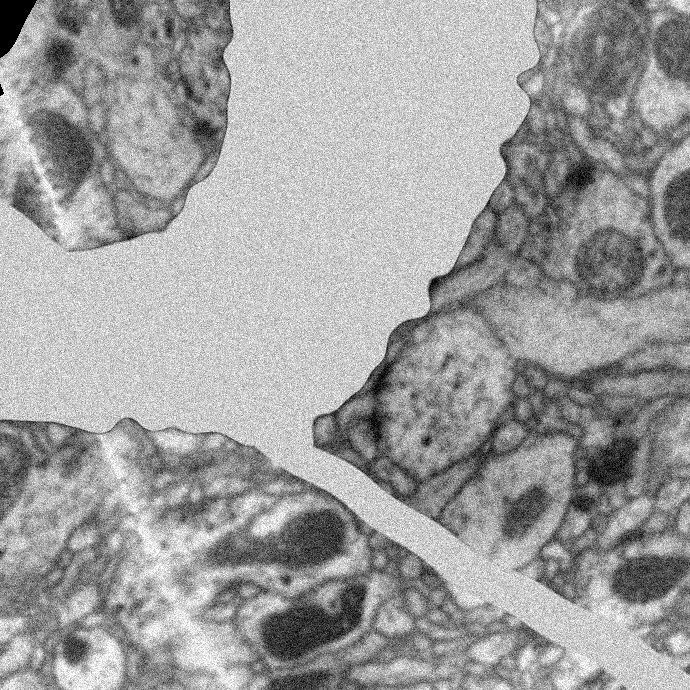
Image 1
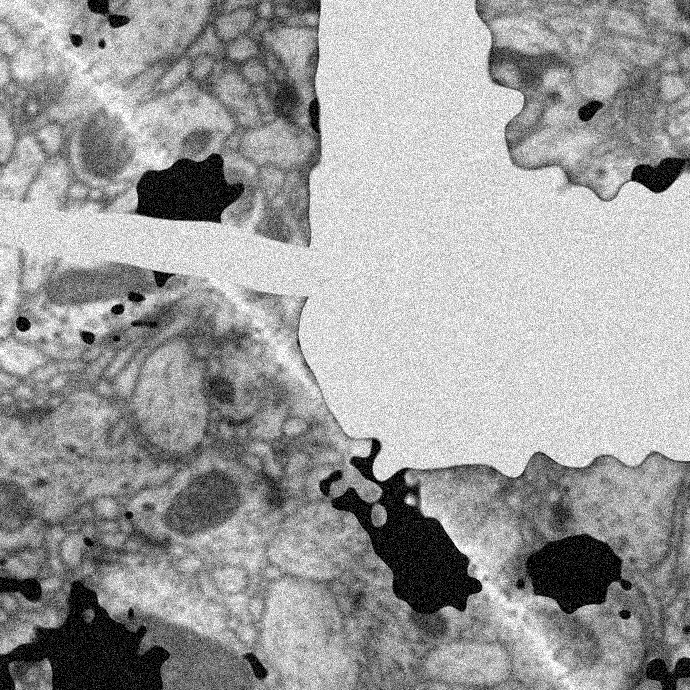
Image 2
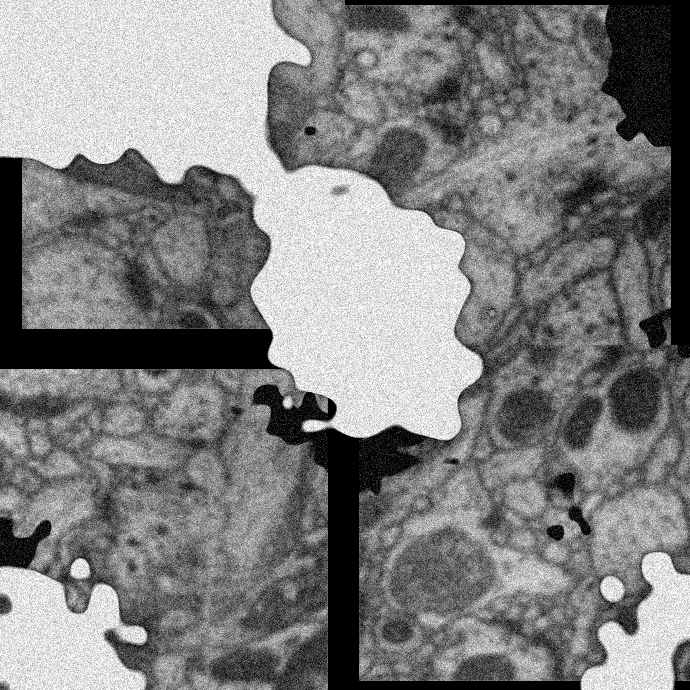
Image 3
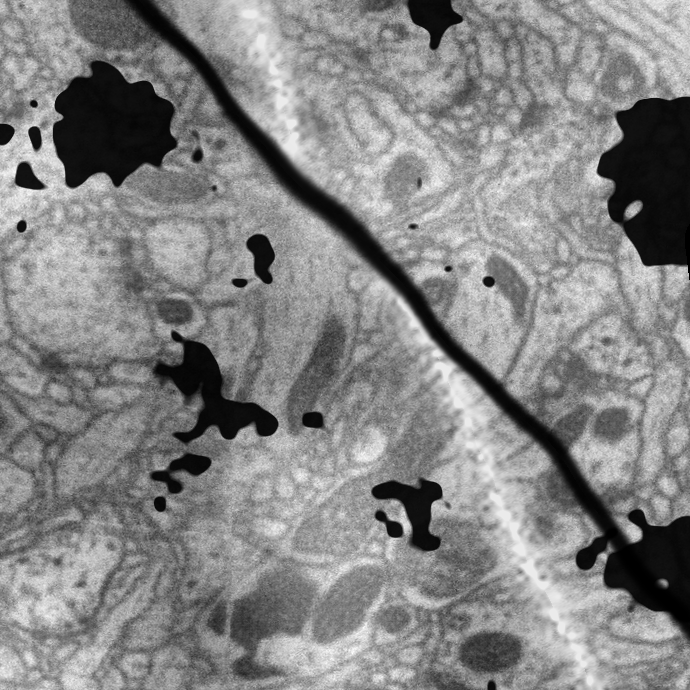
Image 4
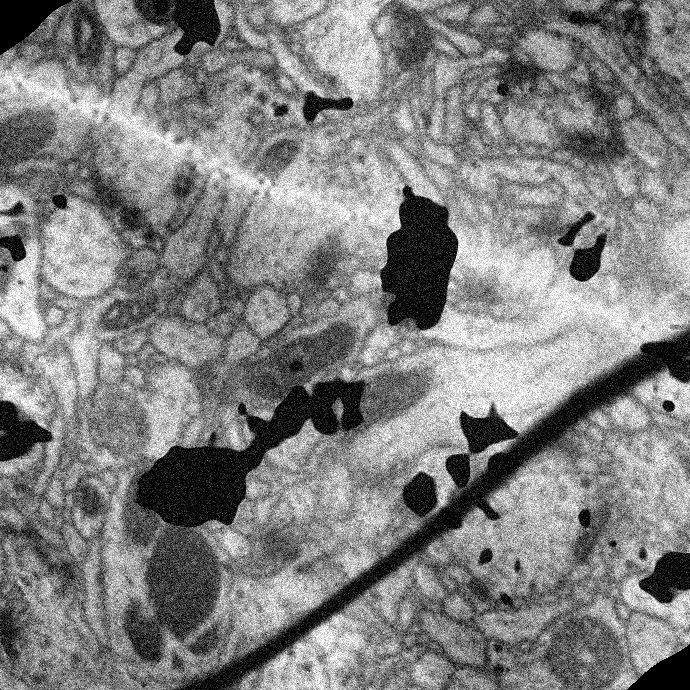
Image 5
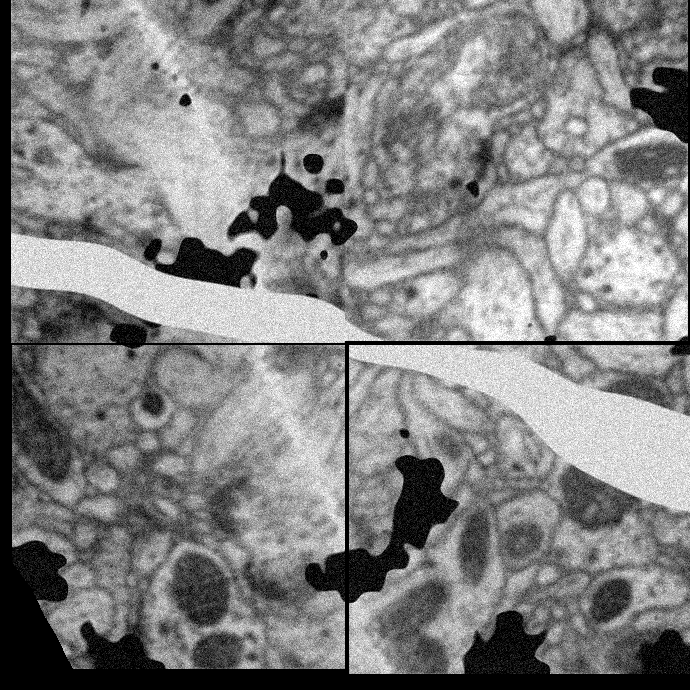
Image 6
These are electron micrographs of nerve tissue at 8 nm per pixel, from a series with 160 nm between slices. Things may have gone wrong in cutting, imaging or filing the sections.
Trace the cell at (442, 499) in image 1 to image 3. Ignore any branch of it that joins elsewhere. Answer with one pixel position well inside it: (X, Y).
(505, 465)

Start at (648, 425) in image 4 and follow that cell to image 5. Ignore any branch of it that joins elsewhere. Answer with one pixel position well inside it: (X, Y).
(159, 56)

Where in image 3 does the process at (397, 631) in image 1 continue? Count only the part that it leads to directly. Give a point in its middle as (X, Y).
(527, 497)

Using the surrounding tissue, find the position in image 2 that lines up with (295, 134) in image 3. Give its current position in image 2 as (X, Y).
(334, 566)

